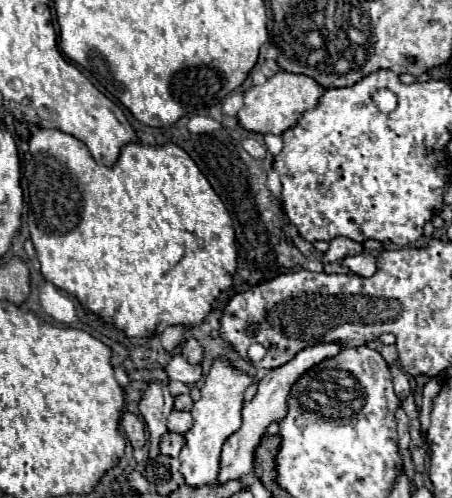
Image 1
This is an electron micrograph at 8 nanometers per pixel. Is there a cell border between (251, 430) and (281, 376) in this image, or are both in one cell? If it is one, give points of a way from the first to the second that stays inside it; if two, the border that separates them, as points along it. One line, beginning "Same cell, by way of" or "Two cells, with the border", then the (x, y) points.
Same cell, by way of (263, 400)

